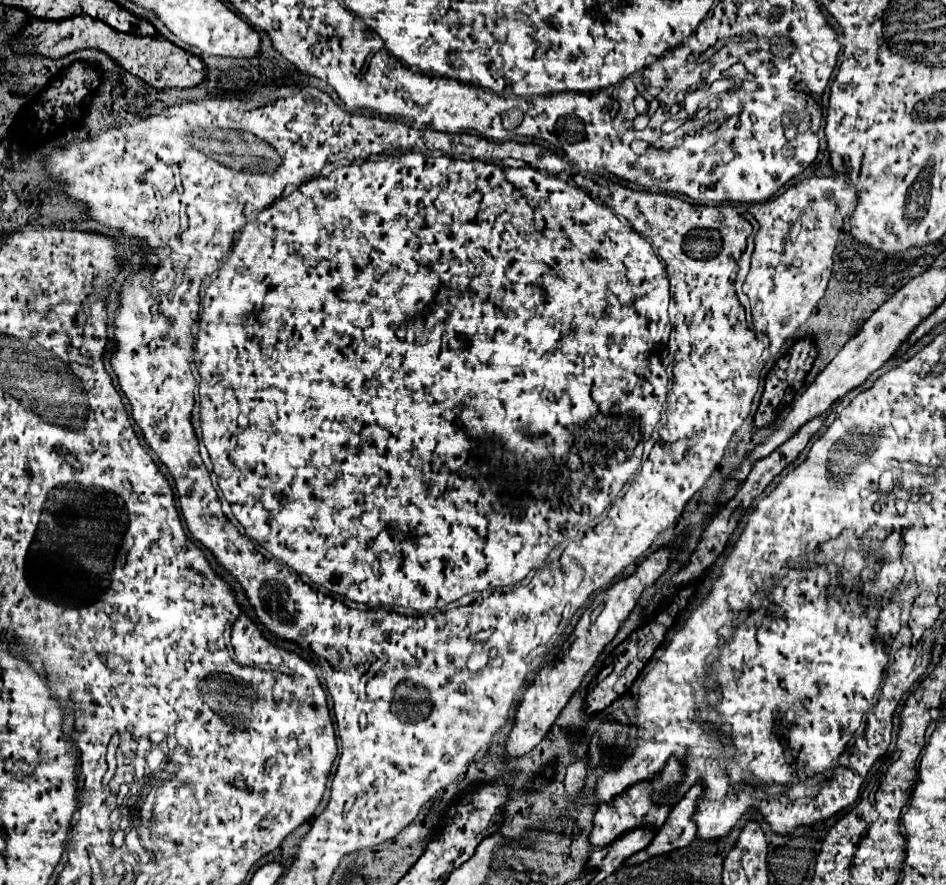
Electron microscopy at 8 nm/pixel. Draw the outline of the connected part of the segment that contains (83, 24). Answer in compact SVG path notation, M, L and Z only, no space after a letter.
M79 15L69 17L61 21L47 21L47 19L31 19L31 25L23 31L23 39L17 43L13 41L15 51L27 51L27 53L39 53L43 57L59 59L71 51L83 49L83 47L97 47L105 49L123 69L143 79L147 85L155 89L193 89L207 77L205 63L197 57L187 53L185 49L173 45L165 37L137 37L133 33L123 33L107 25L105 21Z

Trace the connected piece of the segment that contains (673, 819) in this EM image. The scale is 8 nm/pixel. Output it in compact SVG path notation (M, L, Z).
M697 781L683 795L683 799L679 799L677 805L671 809L669 817L665 819L665 823L659 829L659 833L655 835L655 839L645 849L635 853L627 861L627 865L635 865L635 863L641 863L653 855L663 855L673 849L689 845L697 837L697 825L693 821L693 815L697 811L697 803L703 793L705 793L705 785L703 785L703 781Z

